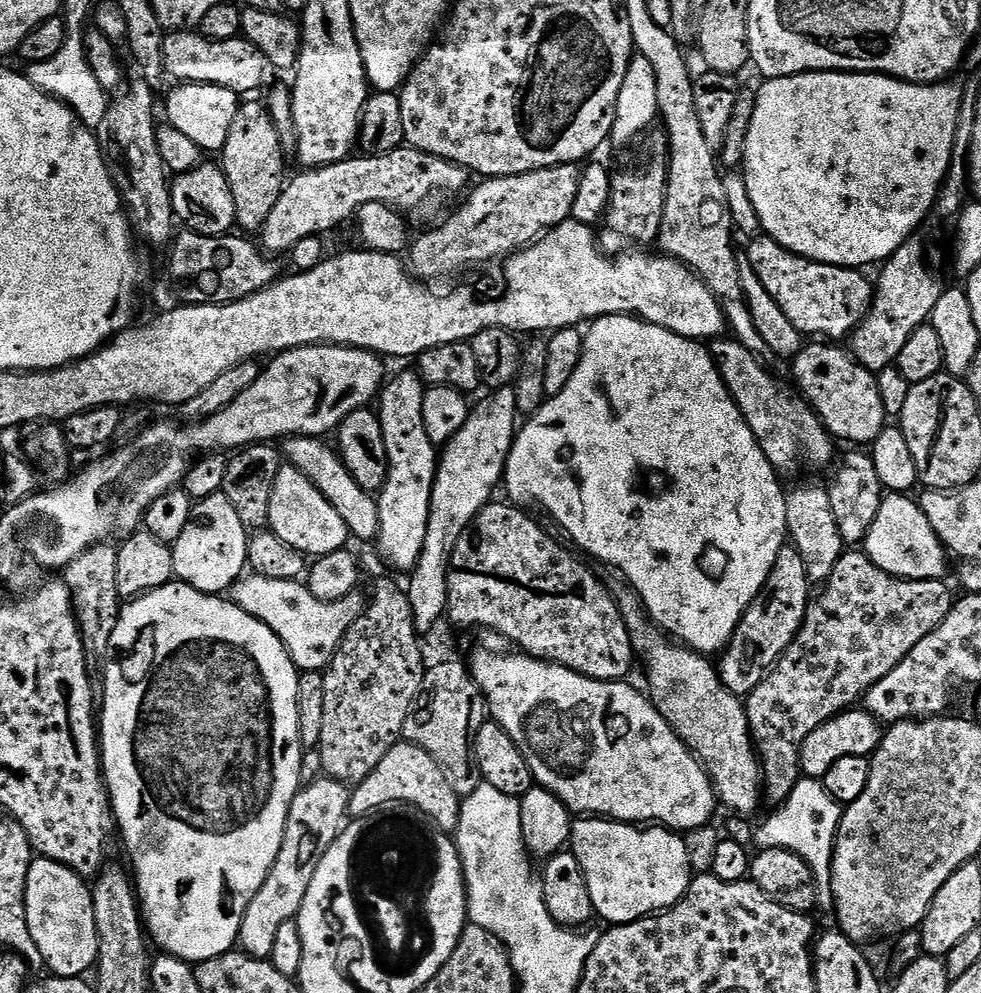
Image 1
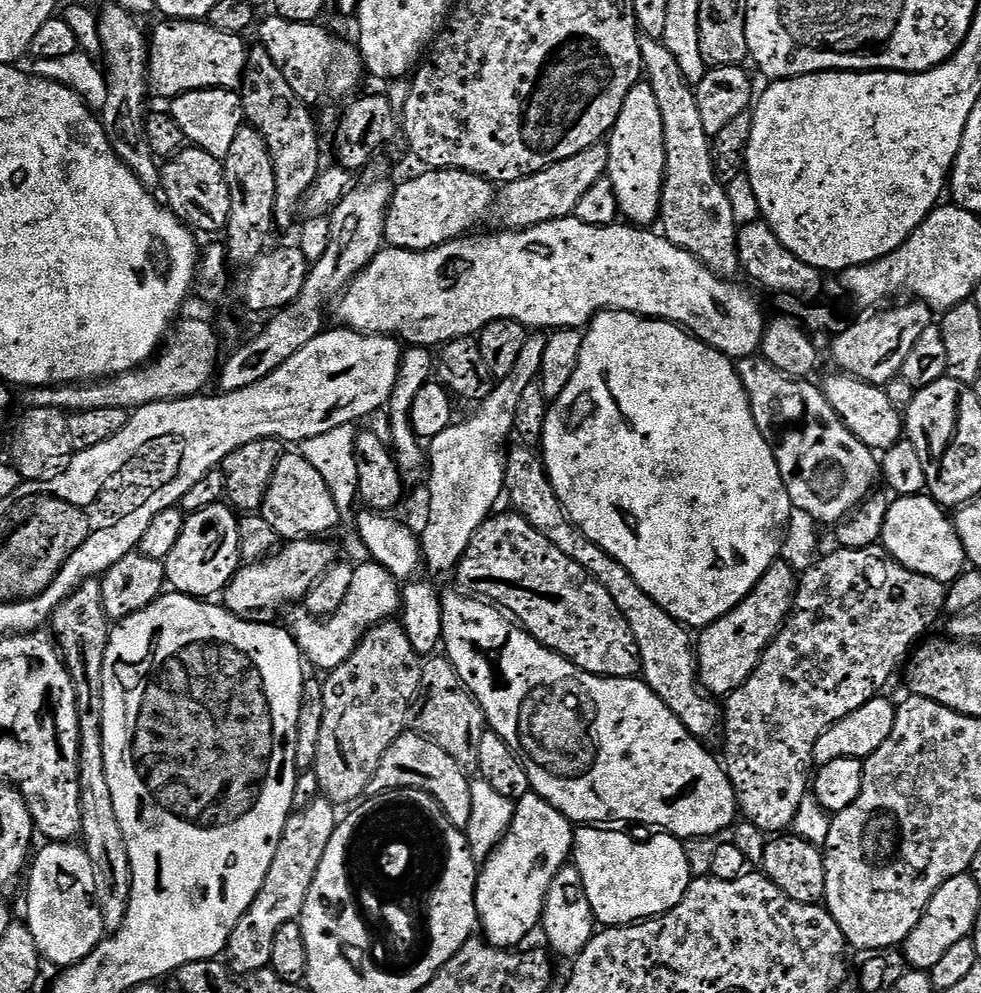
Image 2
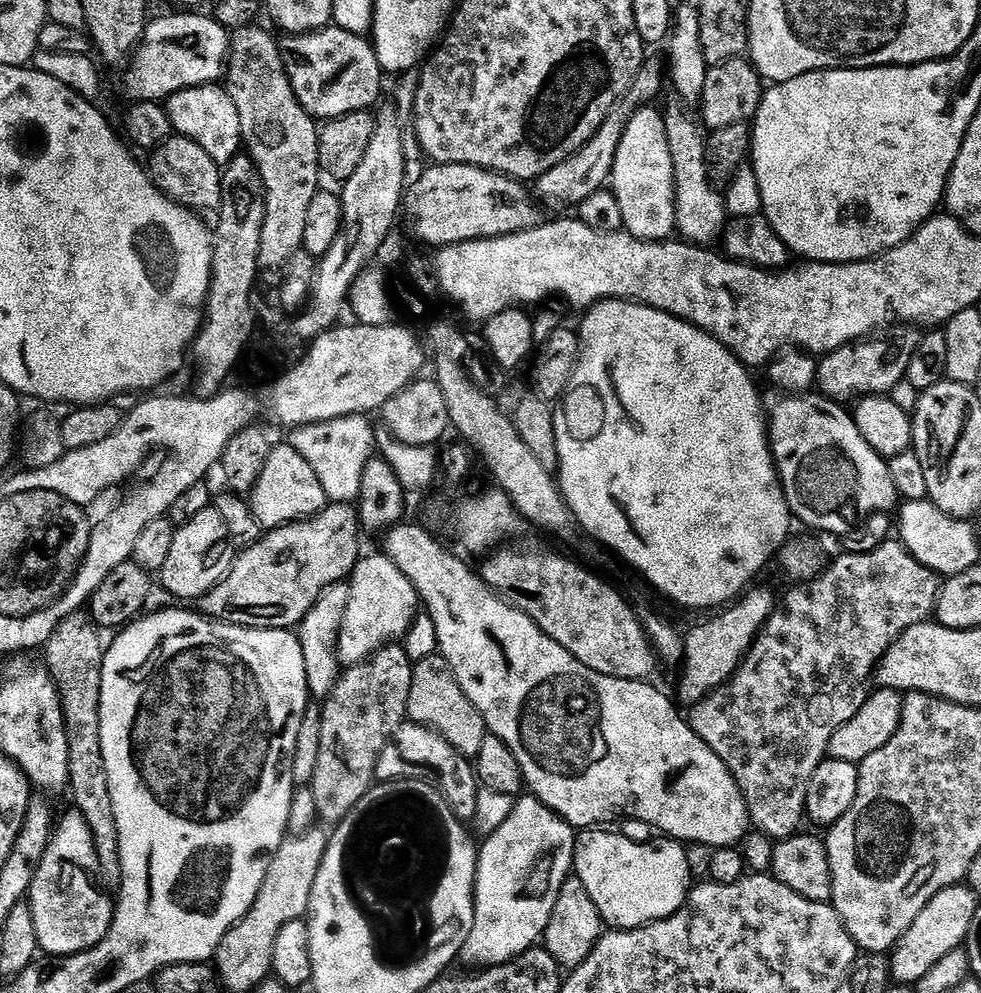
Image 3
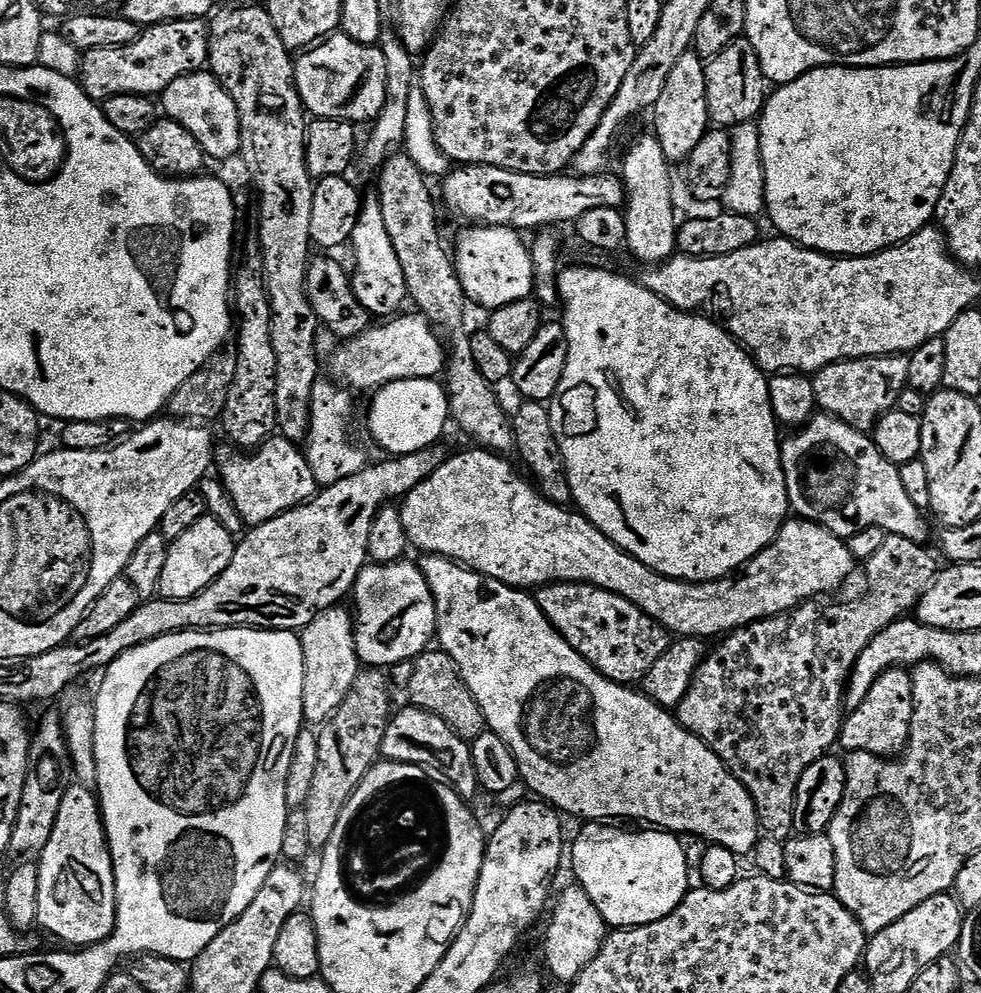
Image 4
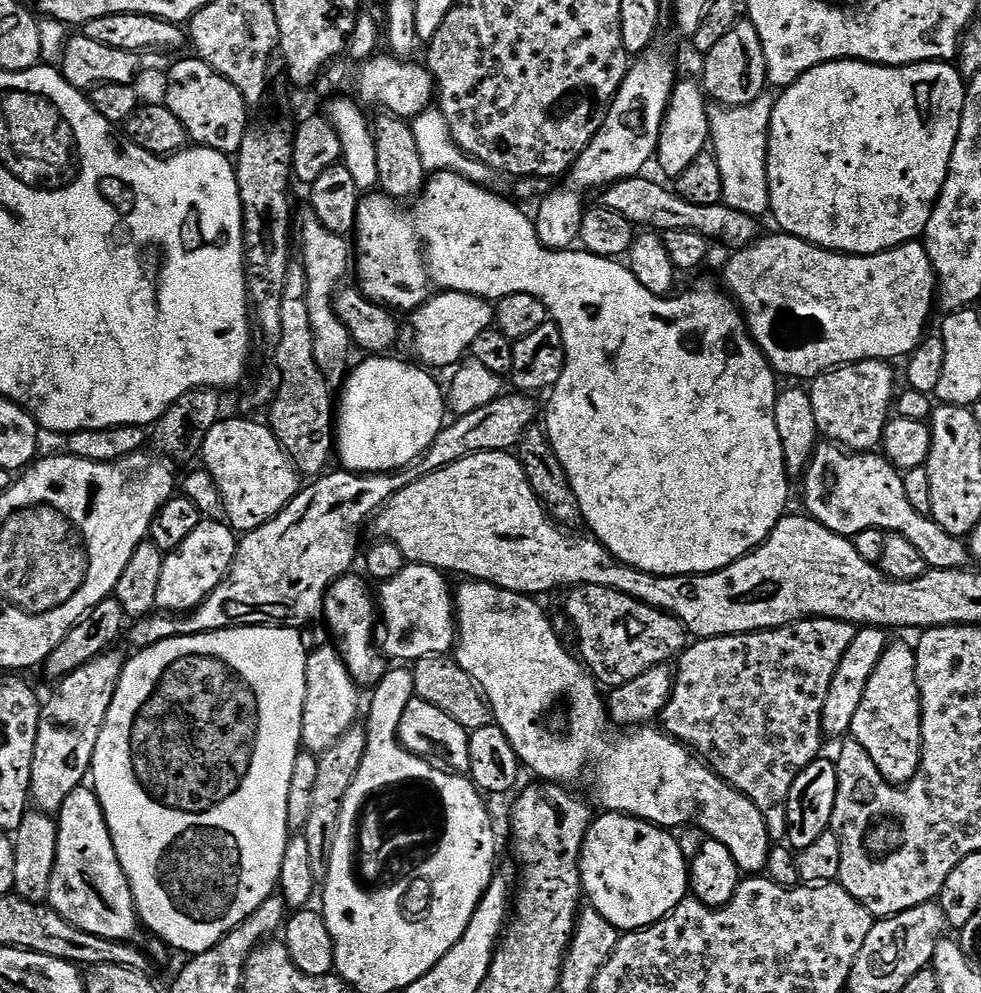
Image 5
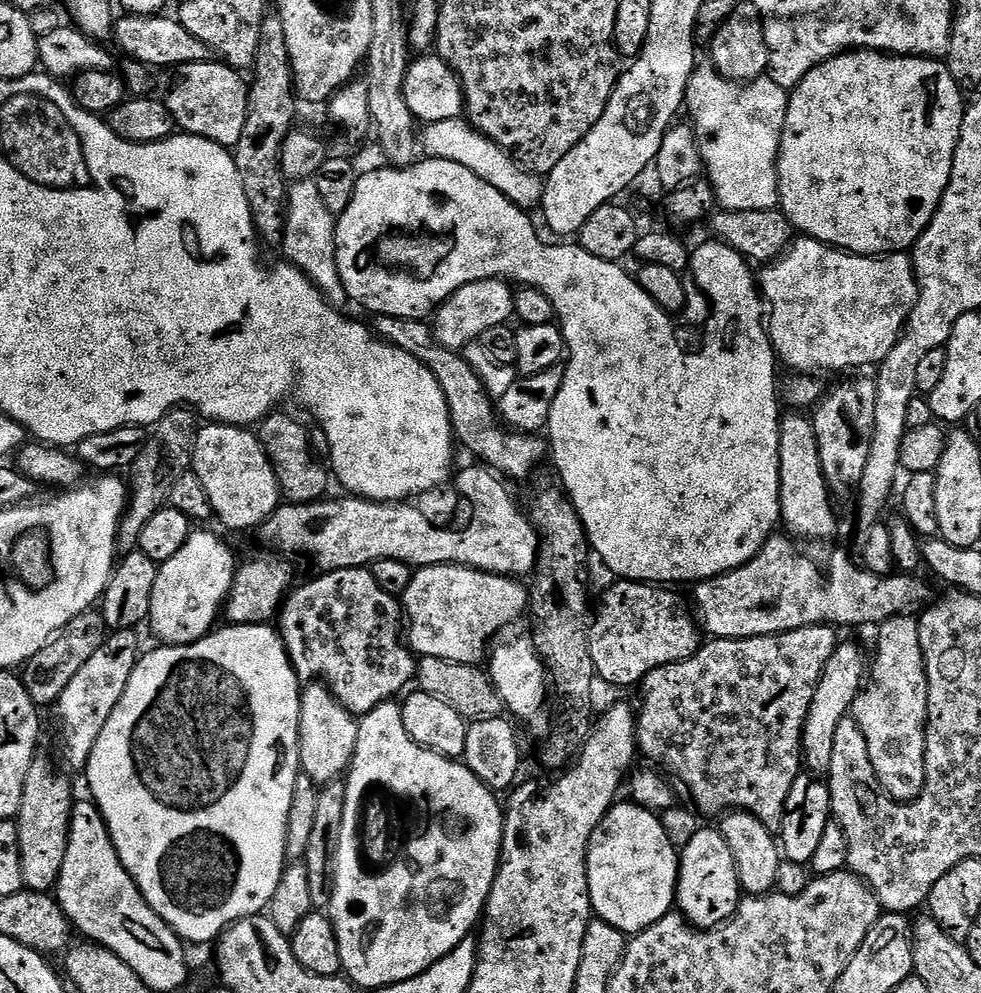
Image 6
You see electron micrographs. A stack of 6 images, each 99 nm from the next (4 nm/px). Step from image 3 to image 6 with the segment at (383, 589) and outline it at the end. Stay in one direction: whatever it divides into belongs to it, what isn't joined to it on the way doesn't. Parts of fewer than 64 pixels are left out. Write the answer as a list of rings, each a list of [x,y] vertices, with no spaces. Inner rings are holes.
[[[457,563],[418,568],[413,571],[410,586],[402,597],[402,612],[406,617],[406,643],[417,657],[446,658],[450,662],[479,665],[489,651],[488,643],[515,620],[520,620],[523,616],[525,619],[529,608],[529,585],[524,585],[524,582],[511,576],[499,576]]]

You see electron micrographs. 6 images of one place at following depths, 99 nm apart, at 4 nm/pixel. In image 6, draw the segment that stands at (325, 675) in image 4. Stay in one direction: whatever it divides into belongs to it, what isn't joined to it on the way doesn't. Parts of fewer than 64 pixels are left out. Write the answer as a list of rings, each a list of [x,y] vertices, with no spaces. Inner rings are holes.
[[[323,682],[307,683],[300,694],[298,718],[298,754],[300,771],[318,786],[333,784],[352,767],[352,755],[358,746],[360,722],[338,702],[338,698]]]

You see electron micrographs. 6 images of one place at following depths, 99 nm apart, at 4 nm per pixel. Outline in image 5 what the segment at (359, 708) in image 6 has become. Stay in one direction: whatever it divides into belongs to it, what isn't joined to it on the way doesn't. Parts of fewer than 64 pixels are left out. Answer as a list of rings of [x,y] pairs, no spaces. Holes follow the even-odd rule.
[[[349,574],[336,580],[324,596],[322,620],[332,631],[335,647],[344,664],[361,689],[371,690],[383,678],[386,671],[386,657],[378,647],[378,600],[368,589],[369,581],[363,575]]]

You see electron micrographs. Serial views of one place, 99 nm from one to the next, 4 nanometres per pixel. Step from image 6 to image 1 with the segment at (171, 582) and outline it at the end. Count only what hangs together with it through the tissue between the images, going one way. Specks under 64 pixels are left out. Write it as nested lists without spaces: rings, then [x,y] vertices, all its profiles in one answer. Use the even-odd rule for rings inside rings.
[[[223,491],[205,500],[195,501],[186,530],[182,530],[182,535],[170,546],[175,579],[199,592],[227,593],[248,568],[249,535],[249,529],[242,526],[242,518],[238,518],[238,510],[230,506],[230,498],[226,498]]]

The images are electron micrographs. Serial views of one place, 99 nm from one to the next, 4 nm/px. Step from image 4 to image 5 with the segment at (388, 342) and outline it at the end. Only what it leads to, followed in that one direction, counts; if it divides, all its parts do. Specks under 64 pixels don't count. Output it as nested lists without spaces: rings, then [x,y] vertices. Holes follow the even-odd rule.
[[[441,290],[421,308],[415,309],[411,316],[412,344],[416,347],[417,356],[415,359],[432,370],[448,367],[451,369],[471,353],[474,338],[478,338],[482,330],[493,327],[496,309],[480,296]]]

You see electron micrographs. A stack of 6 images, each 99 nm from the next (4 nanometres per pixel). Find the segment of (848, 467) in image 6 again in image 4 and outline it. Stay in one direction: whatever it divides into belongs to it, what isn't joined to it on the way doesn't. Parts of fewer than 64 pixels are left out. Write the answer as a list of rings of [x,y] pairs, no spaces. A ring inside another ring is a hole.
[[[867,356],[857,360],[839,360],[811,377],[817,405],[827,415],[850,425],[854,430],[868,434],[875,429],[880,417],[895,409],[898,394],[908,387],[910,362],[908,356]]]

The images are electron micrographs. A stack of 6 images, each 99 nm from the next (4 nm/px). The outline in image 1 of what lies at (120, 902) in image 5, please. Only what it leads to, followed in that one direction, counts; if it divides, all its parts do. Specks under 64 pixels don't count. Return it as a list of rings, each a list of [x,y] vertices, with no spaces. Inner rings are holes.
[[[33,859],[26,882],[26,922],[30,922],[30,938],[34,938],[34,946],[38,946],[43,967],[48,967],[52,976],[83,977],[84,971],[95,965],[100,939],[94,922],[92,890],[85,877],[78,875],[73,868],[53,860]]]

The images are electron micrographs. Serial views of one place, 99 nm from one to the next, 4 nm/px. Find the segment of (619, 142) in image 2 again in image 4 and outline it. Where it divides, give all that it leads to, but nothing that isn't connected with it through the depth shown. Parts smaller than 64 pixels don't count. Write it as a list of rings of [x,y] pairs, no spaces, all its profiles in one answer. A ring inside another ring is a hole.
[[[652,134],[634,141],[632,149],[628,152],[628,157],[624,160],[622,179],[626,193],[626,211],[623,213],[626,224],[625,245],[627,250],[632,251],[644,263],[644,266],[663,264],[664,261],[677,255],[676,230],[678,219],[676,220],[676,208],[672,205],[672,172],[668,168],[671,168],[670,162],[666,158],[666,154],[662,154],[662,146]]]

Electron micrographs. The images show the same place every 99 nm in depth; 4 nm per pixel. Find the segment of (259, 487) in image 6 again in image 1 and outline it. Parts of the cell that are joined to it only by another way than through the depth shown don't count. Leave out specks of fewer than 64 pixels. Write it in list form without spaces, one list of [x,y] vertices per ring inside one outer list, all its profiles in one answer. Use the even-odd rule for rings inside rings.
[[[282,466],[278,470],[278,478],[274,478],[274,494],[270,494],[270,518],[268,528],[282,542],[294,546],[294,550],[303,552],[305,557],[315,558],[334,554],[334,550],[345,547],[350,540],[346,522],[342,522],[342,514],[326,502],[322,490],[314,486],[314,482],[306,474],[302,474],[291,466]]]

